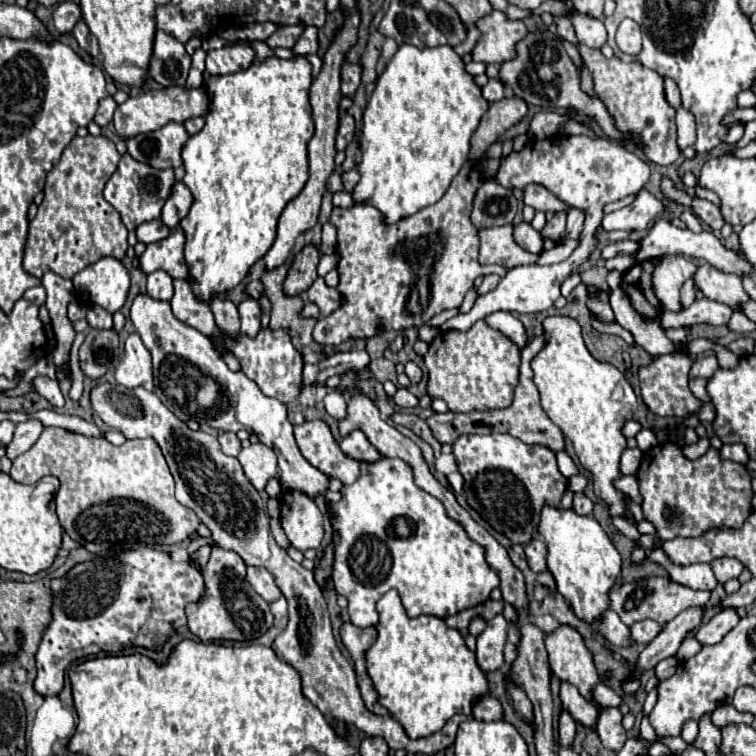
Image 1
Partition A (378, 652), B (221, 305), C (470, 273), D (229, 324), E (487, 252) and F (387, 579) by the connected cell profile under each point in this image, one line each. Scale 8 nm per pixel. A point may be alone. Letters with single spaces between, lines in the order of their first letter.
A
B D
C
E
F

